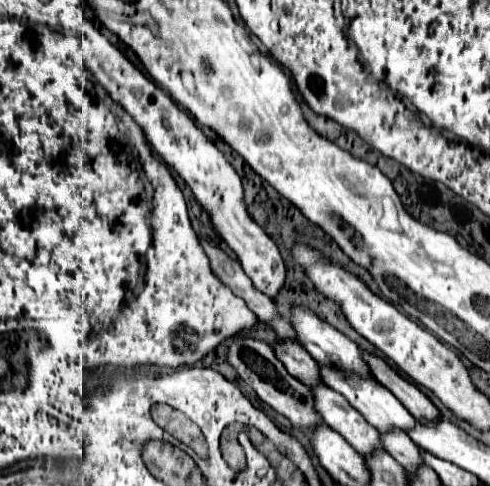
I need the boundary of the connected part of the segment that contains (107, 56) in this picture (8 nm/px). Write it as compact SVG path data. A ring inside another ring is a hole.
M89 25L85 31L79 33L79 37L87 69L111 93L111 97L119 101L125 111L141 125L147 141L163 157L163 161L173 167L193 189L197 201L207 209L219 235L237 253L243 271L253 281L253 287L275 299L285 283L285 263L273 239L249 217L243 203L241 177L223 157L223 153L213 145L213 141L209 141L203 131L191 121L191 117L181 111L163 89L159 89L135 65L131 65L127 57L117 47L113 47L95 27Z

